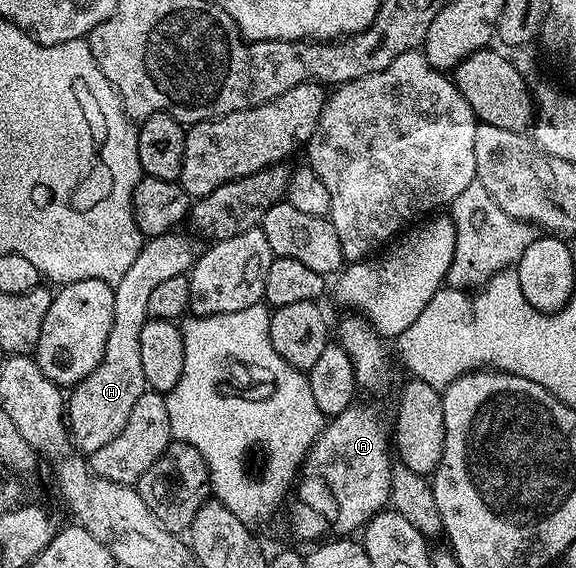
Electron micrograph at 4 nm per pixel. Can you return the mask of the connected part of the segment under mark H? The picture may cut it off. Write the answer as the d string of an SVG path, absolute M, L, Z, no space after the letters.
M180 234L145 238L138 257L134 257L134 265L130 265L130 269L126 269L126 273L114 285L114 321L106 339L106 353L102 355L98 369L71 388L66 399L70 438L81 452L91 453L102 449L106 441L114 441L114 437L122 433L126 417L130 417L130 409L134 409L134 401L138 401L148 387L142 373L140 340L142 325L146 325L150 318L150 296L160 282L175 275L187 275L198 254L197 240L191 234Z

